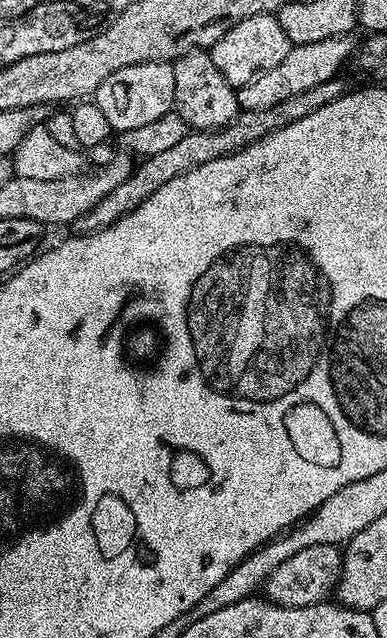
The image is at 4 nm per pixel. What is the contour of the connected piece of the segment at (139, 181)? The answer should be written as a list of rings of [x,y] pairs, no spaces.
[[[339,77],[325,81],[324,84],[310,88],[308,92],[302,92],[297,96],[292,96],[291,99],[280,101],[275,107],[239,111],[236,118],[219,130],[190,130],[184,136],[184,140],[180,140],[174,147],[159,152],[157,156],[141,159],[128,176],[128,180],[124,180],[124,184],[112,188],[112,192],[108,192],[108,196],[104,196],[104,200],[100,200],[100,204],[93,206],[84,217],[78,219],[77,229],[82,232],[93,232],[108,228],[116,220],[120,220],[128,212],[135,210],[144,200],[148,200],[148,196],[152,196],[152,192],[156,192],[156,188],[168,184],[168,180],[172,180],[200,164],[208,164],[208,160],[235,154],[248,143],[262,139],[288,124],[299,122],[309,113],[322,108],[324,104],[331,103],[332,100],[336,100],[344,94],[346,86],[342,81],[343,79]]]

